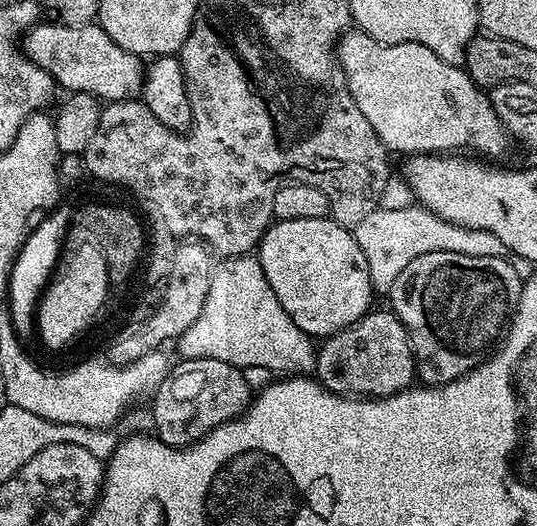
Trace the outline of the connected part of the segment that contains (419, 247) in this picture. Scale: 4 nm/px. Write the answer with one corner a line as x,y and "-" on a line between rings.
421,204
413,205
373,210
352,228
356,244
360,244
364,260
368,260
368,276
379,295
389,295
392,284
396,284
396,276
400,276
416,256
428,252
464,252
464,256
482,256
488,248
496,248
496,240
488,240
488,232
457,226

